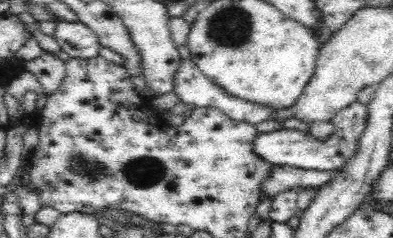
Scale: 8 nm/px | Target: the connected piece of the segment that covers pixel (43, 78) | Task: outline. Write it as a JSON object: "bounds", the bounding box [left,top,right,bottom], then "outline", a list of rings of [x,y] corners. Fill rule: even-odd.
{"bounds":[23,51,66,95],"outline":[[[46,51],[35,59],[23,62],[23,71],[33,73],[47,95],[57,91],[66,76],[65,61]]]}

